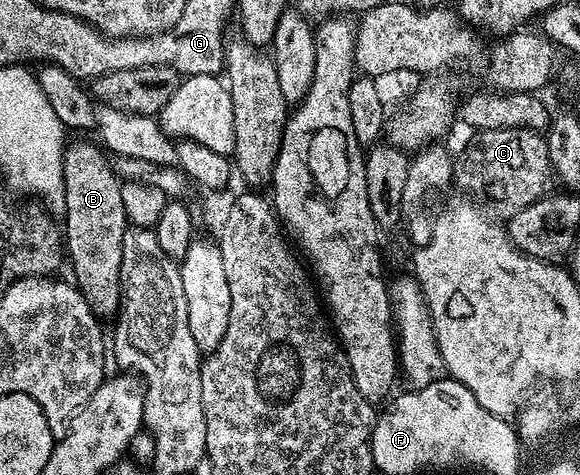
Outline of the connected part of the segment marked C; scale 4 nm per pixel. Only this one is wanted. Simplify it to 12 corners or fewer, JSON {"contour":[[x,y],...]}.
{"contour":[[535,129],[480,131],[454,161],[472,193],[509,214],[553,188]]}

